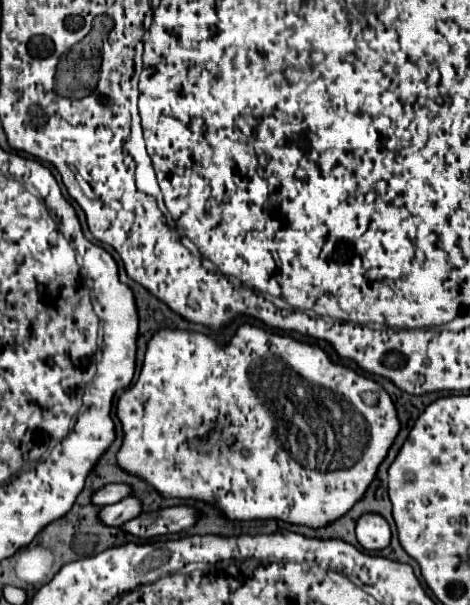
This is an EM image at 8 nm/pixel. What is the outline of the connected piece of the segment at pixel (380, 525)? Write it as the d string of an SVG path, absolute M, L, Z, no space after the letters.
M363 514L355 526L357 540L365 550L381 550L391 540L391 528L381 514Z

